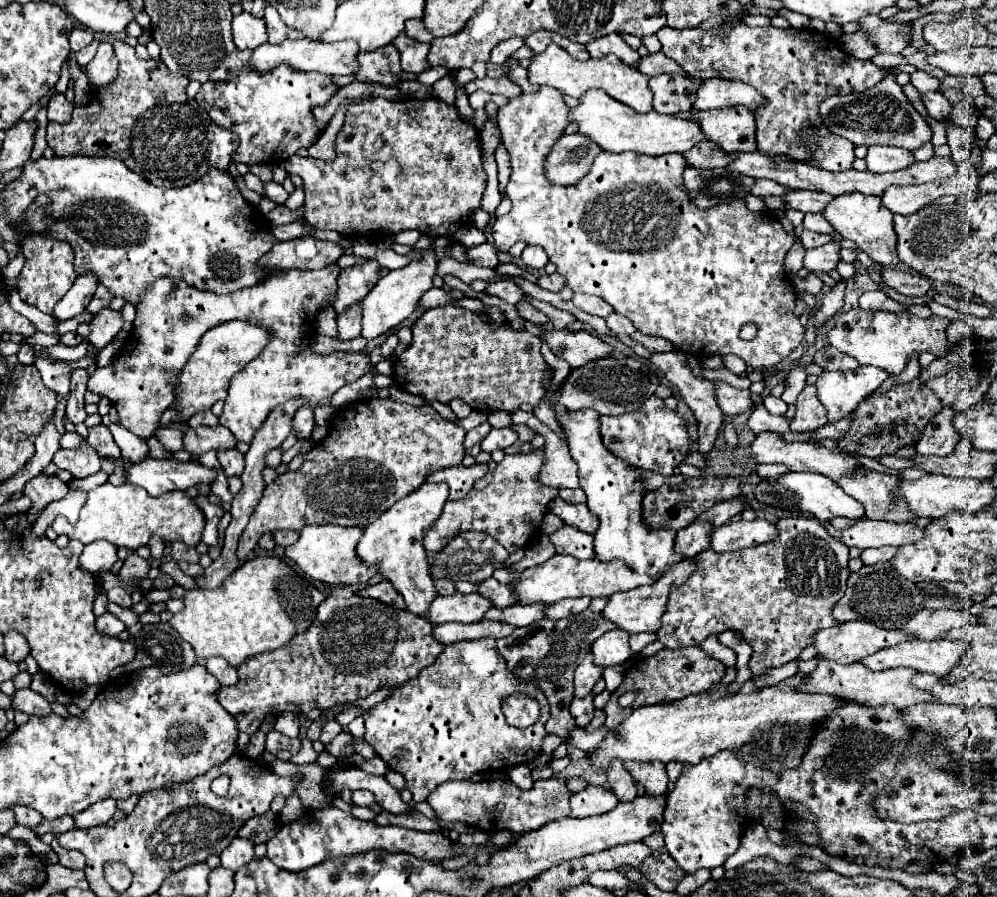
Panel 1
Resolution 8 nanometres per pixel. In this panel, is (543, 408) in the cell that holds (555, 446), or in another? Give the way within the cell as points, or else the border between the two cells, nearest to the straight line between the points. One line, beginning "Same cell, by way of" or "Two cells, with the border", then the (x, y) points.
Two cells, with the border (533, 412), (533, 414), (535, 414), (535, 416), (541, 422), (543, 422), (543, 424), (546, 424), (560, 438), (562, 438), (564, 442), (567, 443)

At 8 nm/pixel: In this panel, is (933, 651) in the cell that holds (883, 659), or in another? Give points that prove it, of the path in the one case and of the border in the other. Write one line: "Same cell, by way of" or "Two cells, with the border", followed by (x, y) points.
Same cell, by way of (910, 653)

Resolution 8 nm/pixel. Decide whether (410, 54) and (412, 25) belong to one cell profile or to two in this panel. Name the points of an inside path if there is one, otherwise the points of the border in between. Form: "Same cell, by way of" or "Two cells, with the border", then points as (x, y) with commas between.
Two cells, with the border (404, 32), (405, 34), (408, 34), (411, 38), (414, 38), (415, 40), (429, 42)

